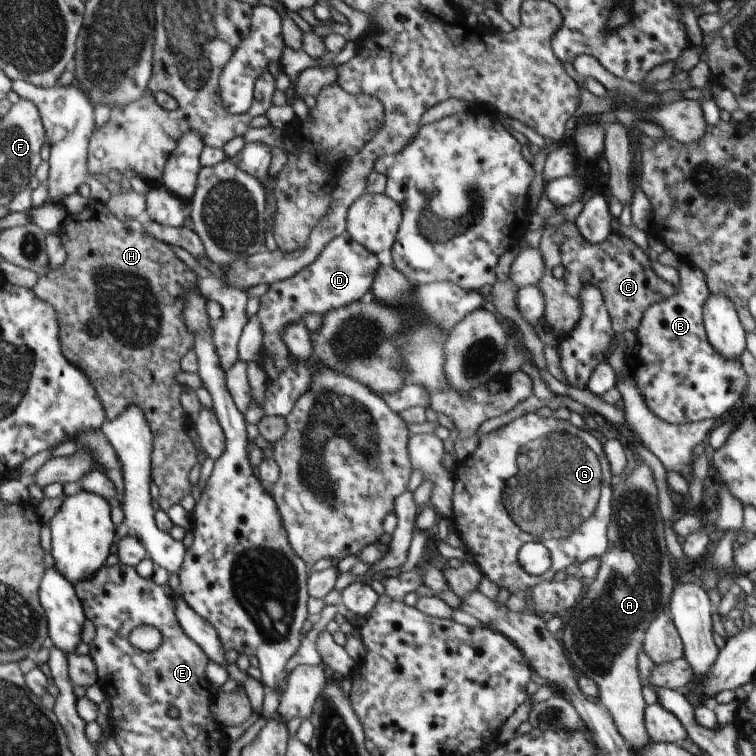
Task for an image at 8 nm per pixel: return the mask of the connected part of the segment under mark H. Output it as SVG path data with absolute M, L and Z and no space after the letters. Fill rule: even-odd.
M90 200L83 211L70 213L59 237L67 254L66 262L60 268L49 271L46 277L39 277L33 291L57 309L62 352L89 376L104 407L106 418L118 418L132 404L140 406L144 412L144 418L152 431L151 479L159 488L158 504L162 511L167 511L191 494L189 474L198 462L197 450L184 425L184 408L180 404L184 388L175 378L182 372L180 360L194 348L194 334L186 328L184 322L184 292L200 292L197 275L176 256L169 245L146 234L139 220L120 222L100 201ZM68 308L72 318L76 318L76 326L82 328L82 314L88 318L88 330L92 326L88 344L80 342L76 328L74 336L68 336Z

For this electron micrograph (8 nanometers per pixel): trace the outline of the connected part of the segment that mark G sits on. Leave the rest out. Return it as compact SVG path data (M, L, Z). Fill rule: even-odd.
M535 412L526 413L493 432L481 434L478 446L474 452L470 453L463 461L456 463L453 471L455 477L452 493L452 522L464 548L472 556L474 564L481 570L484 577L487 577L498 586L499 590L506 588L510 594L514 594L514 592L526 592L528 589L532 590L534 586L541 582L553 580L552 578L554 578L557 572L577 569L580 563L592 557L601 557L608 550L607 532L610 519L612 518L612 487L615 477L610 470L610 463L606 458L602 441L603 439L597 433L593 433L586 428L578 428L572 425L570 421L558 420L554 417L541 418ZM534 540L542 542L548 548L551 555L552 566L542 575L528 574L520 566L520 562L518 562L520 548L527 542Z

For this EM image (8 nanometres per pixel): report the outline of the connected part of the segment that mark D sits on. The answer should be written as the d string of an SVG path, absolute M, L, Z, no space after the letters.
M344 231L338 238L326 244L326 248L310 266L306 266L293 277L273 283L268 292L260 297L260 310L257 315L264 334L263 354L271 357L278 372L290 366L290 350L280 338L284 326L302 322L306 314L323 317L330 310L338 310L342 306L358 302L366 292L370 292L376 270L381 266L376 255L352 240L348 231Z

